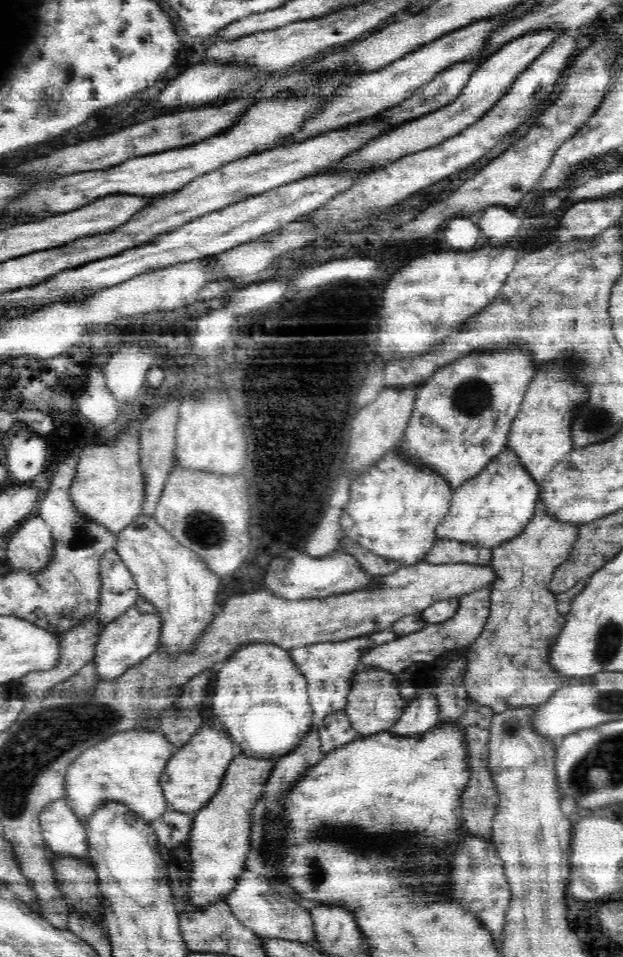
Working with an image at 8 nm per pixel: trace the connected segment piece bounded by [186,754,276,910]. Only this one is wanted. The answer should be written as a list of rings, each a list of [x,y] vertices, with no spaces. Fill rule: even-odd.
[[[245,754],[236,756],[212,800],[194,814],[186,846],[191,860],[190,876],[187,876],[187,903],[195,910],[225,900],[228,892],[236,886],[236,880],[242,876],[248,853],[253,849],[250,828],[254,822],[254,807],[263,796],[275,762],[274,758],[250,758]]]

